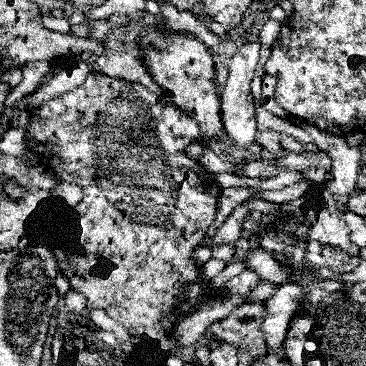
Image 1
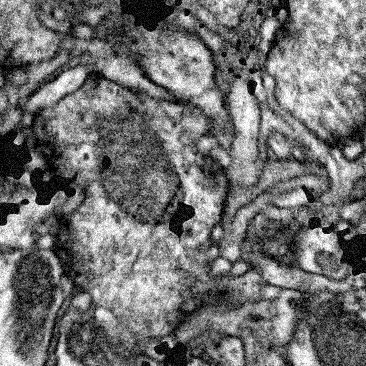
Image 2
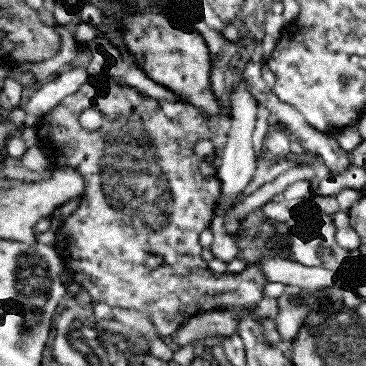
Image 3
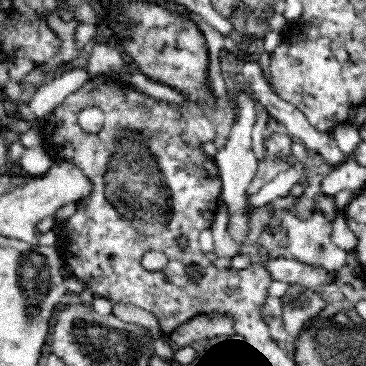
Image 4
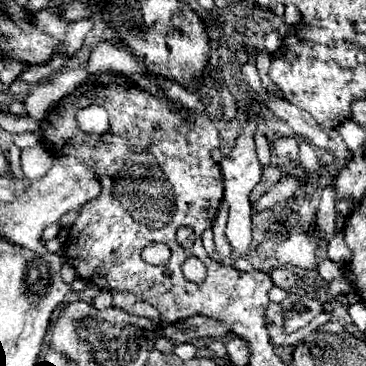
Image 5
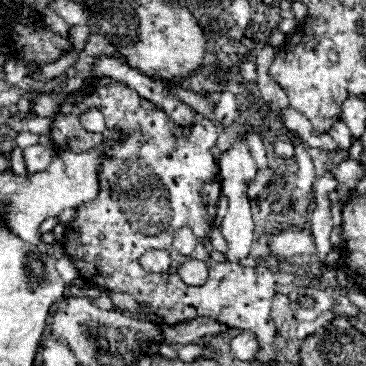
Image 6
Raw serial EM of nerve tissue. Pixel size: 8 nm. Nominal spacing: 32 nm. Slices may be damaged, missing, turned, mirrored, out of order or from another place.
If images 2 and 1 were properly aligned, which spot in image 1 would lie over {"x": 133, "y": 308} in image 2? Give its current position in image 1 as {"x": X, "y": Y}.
{"x": 129, "y": 311}

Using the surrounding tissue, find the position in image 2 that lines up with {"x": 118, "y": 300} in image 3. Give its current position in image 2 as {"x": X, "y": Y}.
{"x": 119, "y": 299}

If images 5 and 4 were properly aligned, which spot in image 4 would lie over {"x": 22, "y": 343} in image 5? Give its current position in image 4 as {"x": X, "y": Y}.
{"x": 22, "y": 338}

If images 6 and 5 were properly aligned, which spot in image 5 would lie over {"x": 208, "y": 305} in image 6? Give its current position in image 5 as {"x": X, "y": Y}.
{"x": 208, "y": 305}

